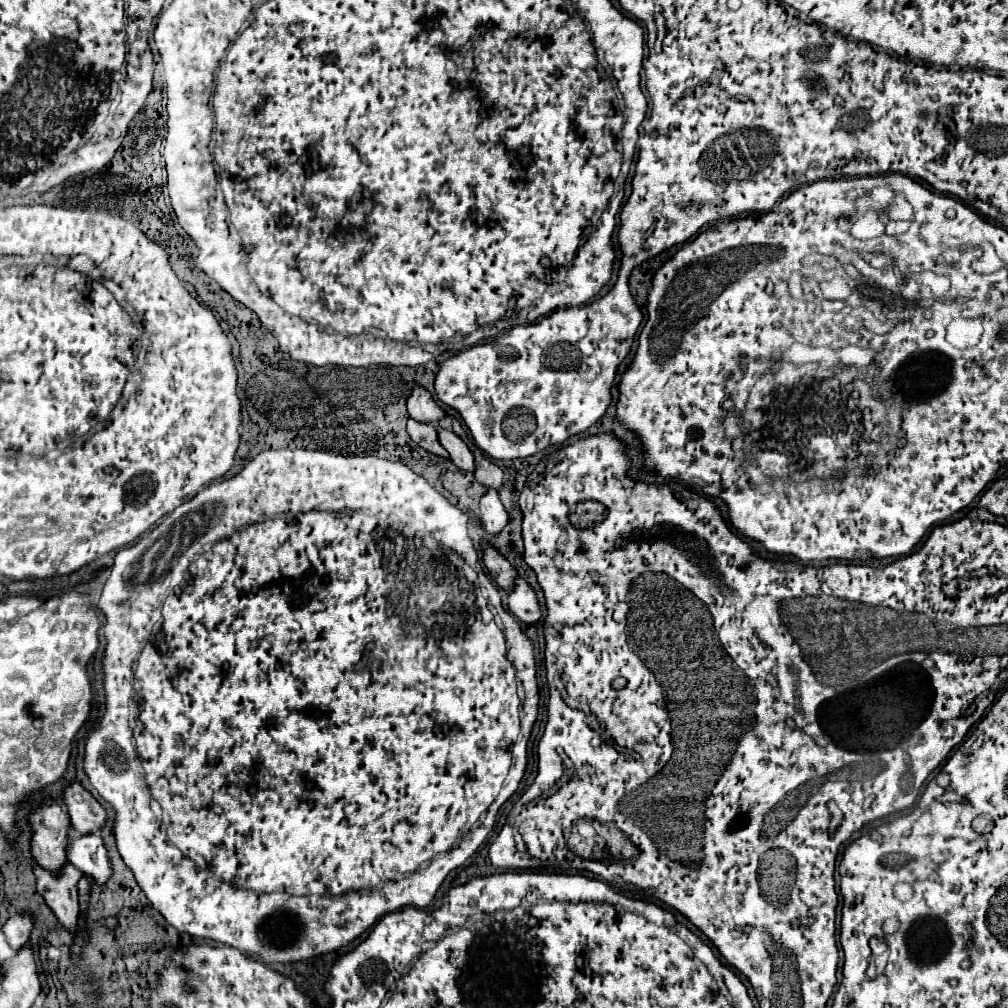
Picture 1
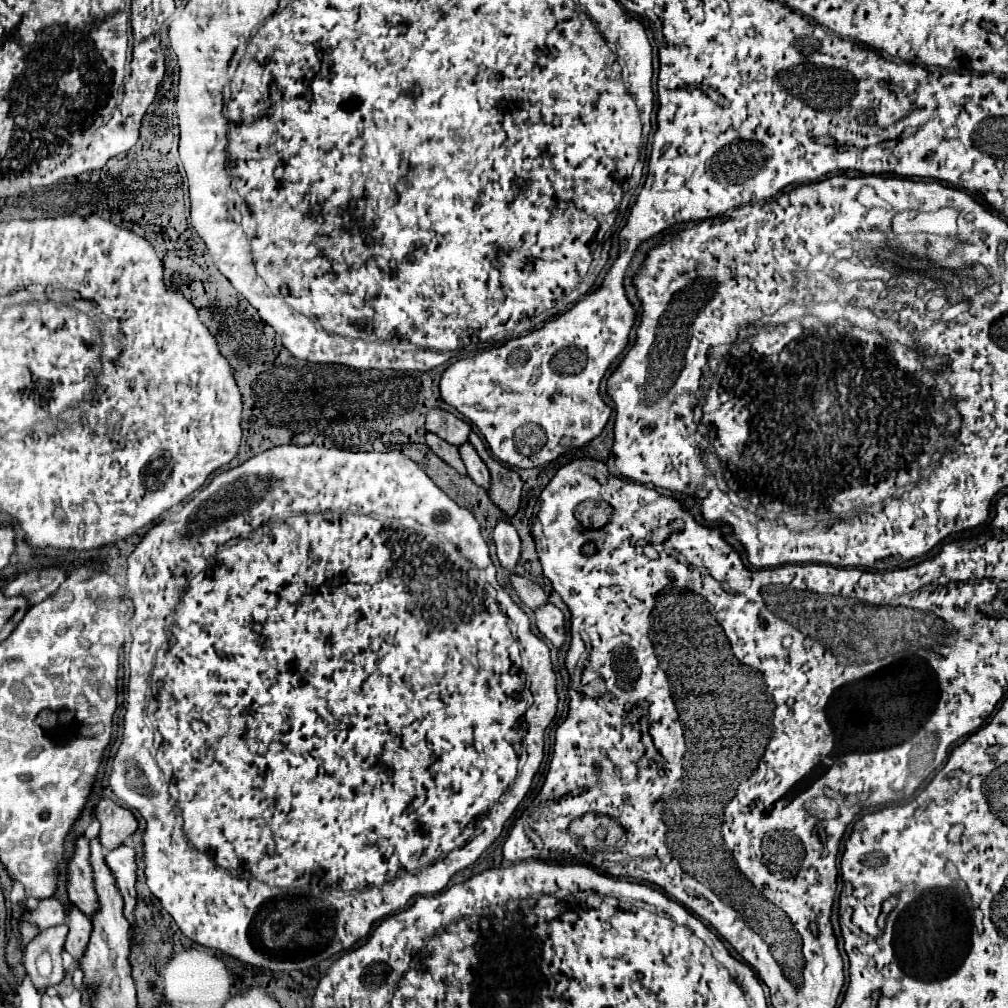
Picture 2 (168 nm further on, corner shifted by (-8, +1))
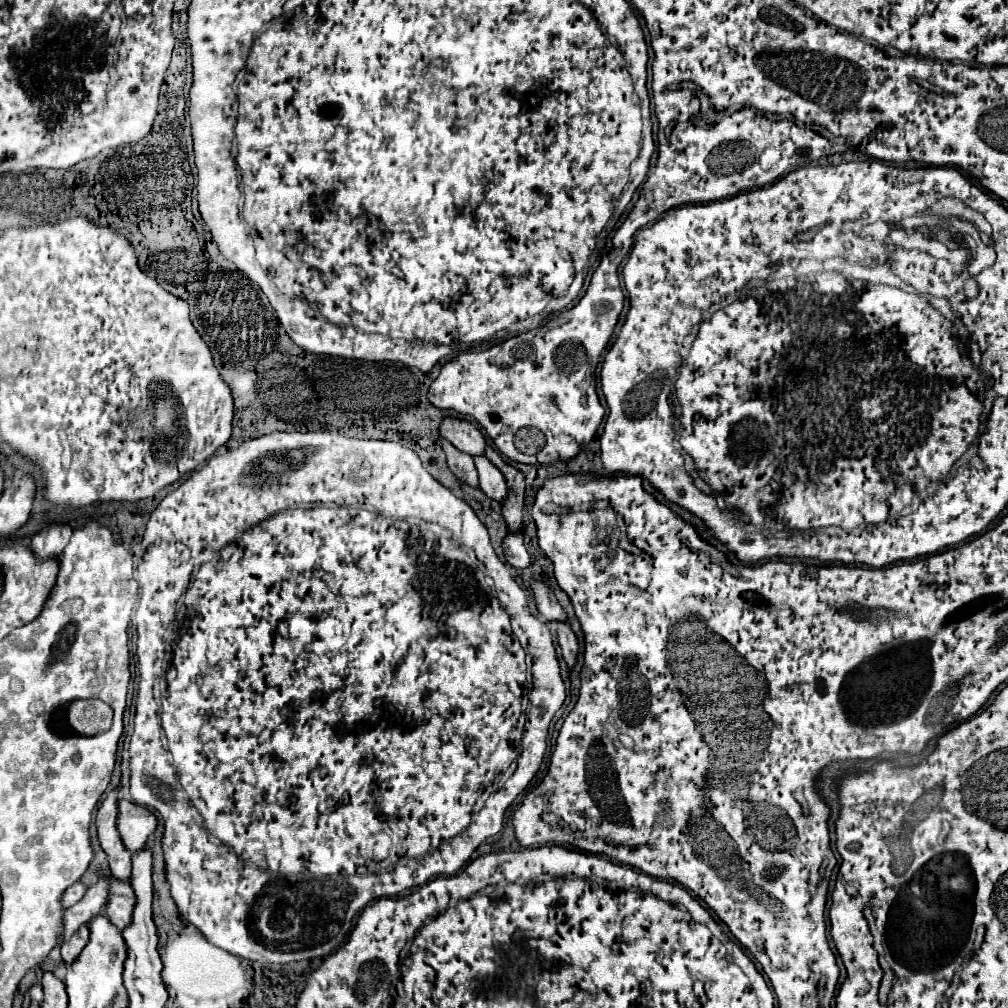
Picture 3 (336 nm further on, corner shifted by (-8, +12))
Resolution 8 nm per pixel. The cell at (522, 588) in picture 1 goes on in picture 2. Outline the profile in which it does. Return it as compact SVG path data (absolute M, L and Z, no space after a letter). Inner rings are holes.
M543 605L535 611L537 627L543 637L547 637L557 649L565 643L565 619L563 613L555 605Z

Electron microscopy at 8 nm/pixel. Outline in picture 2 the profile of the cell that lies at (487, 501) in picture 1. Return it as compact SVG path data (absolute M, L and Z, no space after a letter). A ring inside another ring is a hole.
M499 521L493 533L493 541L497 545L497 557L501 567L513 571L521 557L521 541L517 529L509 521Z

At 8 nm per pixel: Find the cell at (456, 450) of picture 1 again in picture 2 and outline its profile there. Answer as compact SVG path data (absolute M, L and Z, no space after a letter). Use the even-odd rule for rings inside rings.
M463 443L463 445L459 447L459 451L461 451L461 459L463 459L465 467L467 467L469 477L471 477L479 487L483 487L485 491L489 491L489 487L491 487L489 469L487 469L487 465L479 459L479 455L475 453L475 447L471 447L471 443Z

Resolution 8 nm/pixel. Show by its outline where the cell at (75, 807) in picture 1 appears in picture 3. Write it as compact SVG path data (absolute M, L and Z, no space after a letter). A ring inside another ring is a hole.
M119 800L117 804L117 832L127 850L135 852L145 846L147 838L155 832L157 818L145 806L129 800Z

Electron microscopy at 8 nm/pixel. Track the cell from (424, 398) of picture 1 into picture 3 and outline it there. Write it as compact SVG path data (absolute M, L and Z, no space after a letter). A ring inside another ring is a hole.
M453 416L443 418L443 422L439 426L439 434L443 438L447 438L455 448L459 448L461 452L467 452L471 456L485 452L483 434L477 430L477 426L473 422L467 422L465 418L453 418Z

